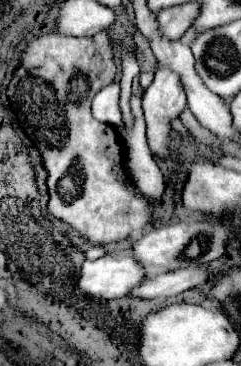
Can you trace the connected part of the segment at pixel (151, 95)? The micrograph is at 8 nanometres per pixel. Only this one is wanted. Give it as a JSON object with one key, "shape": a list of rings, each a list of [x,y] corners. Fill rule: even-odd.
{"shape":[[[164,64],[156,66],[152,84],[144,90],[142,110],[146,118],[146,136],[152,152],[166,156],[168,154],[168,132],[170,120],[176,118],[186,106],[186,92],[182,88],[178,72],[166,68]]]}

